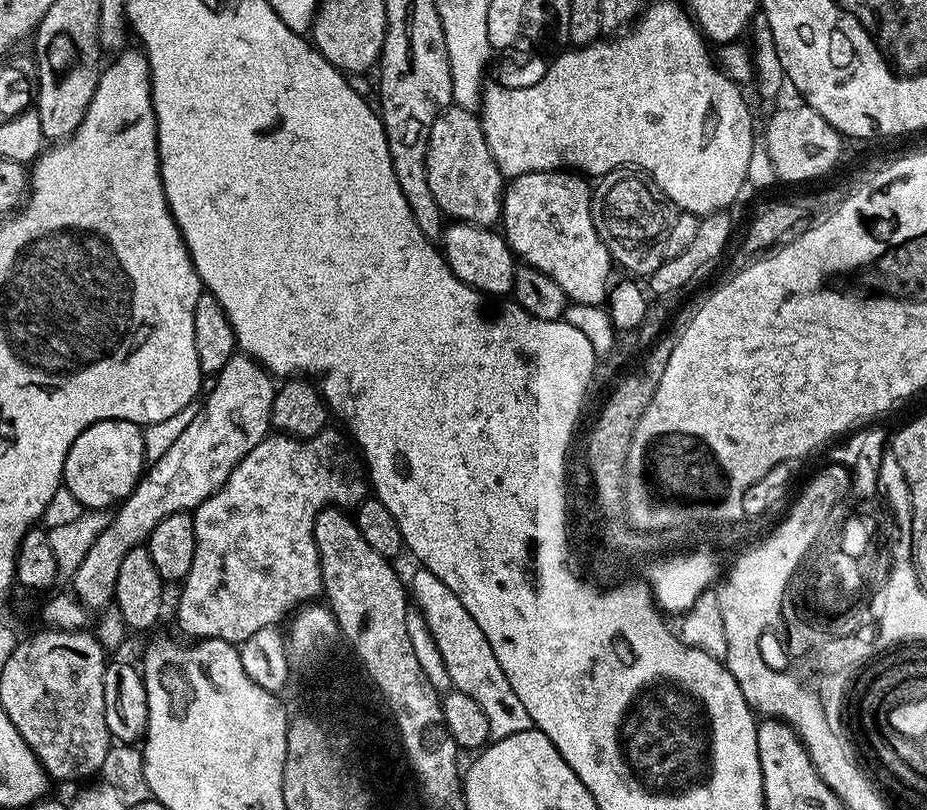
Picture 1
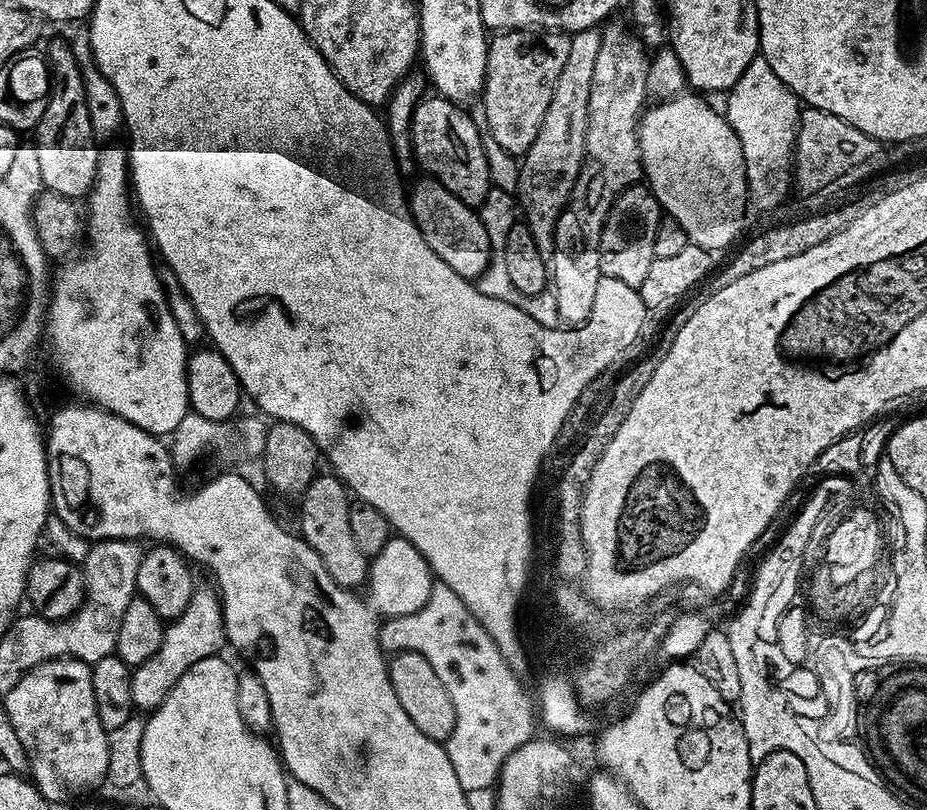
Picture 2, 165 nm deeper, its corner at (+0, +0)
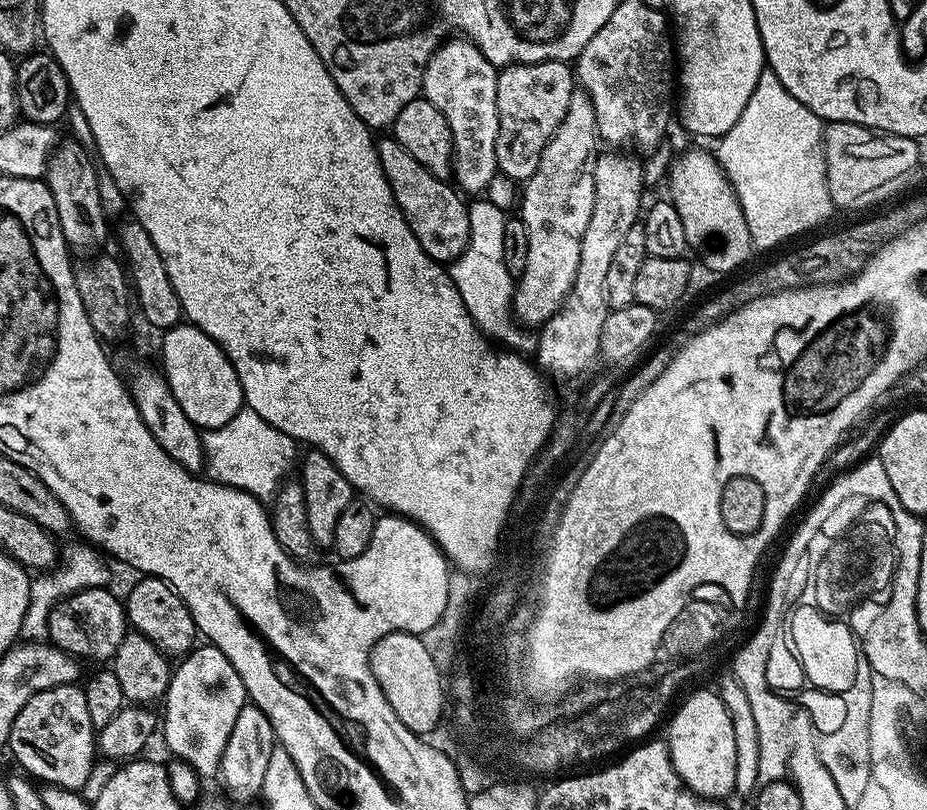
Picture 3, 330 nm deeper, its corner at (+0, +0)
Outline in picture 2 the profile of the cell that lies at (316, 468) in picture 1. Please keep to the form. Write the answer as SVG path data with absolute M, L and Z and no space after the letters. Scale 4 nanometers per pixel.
M198 586L192 592L190 606L186 606L179 618L165 627L162 646L158 646L157 653L132 668L130 698L133 709L144 714L155 712L158 706L162 706L162 702L166 702L178 678L182 678L182 674L186 674L194 662L202 662L202 658L217 655L225 644L224 607L220 605L220 594L215 587Z

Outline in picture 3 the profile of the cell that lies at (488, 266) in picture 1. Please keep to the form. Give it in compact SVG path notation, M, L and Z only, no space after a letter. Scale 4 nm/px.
M385 136L385 140L376 140L378 162L410 230L414 230L414 238L418 238L418 246L422 246L422 250L426 250L426 254L435 260L457 260L470 242L470 218L465 197L448 180L430 174L430 170L426 170L426 166L422 166L414 154L406 151L395 136Z

